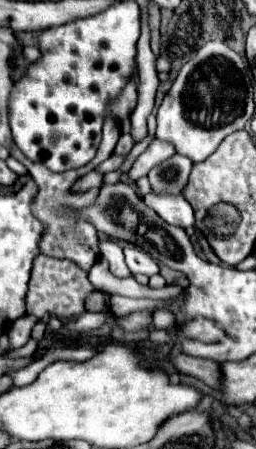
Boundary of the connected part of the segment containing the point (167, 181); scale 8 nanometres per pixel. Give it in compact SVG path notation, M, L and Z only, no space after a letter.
M172 155L170 159L152 167L152 171L148 173L152 193L172 193L172 195L182 193L190 169L192 169L190 159L182 155Z

